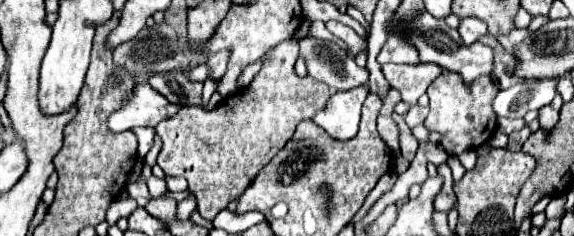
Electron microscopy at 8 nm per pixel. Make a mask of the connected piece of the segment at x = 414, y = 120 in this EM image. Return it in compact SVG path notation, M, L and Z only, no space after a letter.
M413 107L407 114L405 114L405 122L407 122L407 126L409 128L415 128L415 126L419 126L419 124L423 124L423 120L425 120L425 116L429 113L429 108L419 108Z

